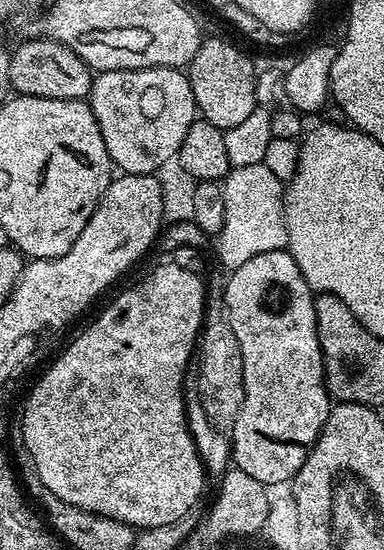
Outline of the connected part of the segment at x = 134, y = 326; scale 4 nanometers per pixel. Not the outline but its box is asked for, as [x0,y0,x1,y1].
[22,262,206,528]

